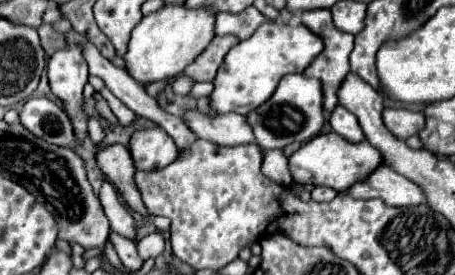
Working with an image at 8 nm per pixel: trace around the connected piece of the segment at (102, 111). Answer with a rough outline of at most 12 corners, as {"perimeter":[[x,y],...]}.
{"perimeter":[[94,94],[96,110],[110,124],[118,124],[118,118],[112,114],[108,102]]}

